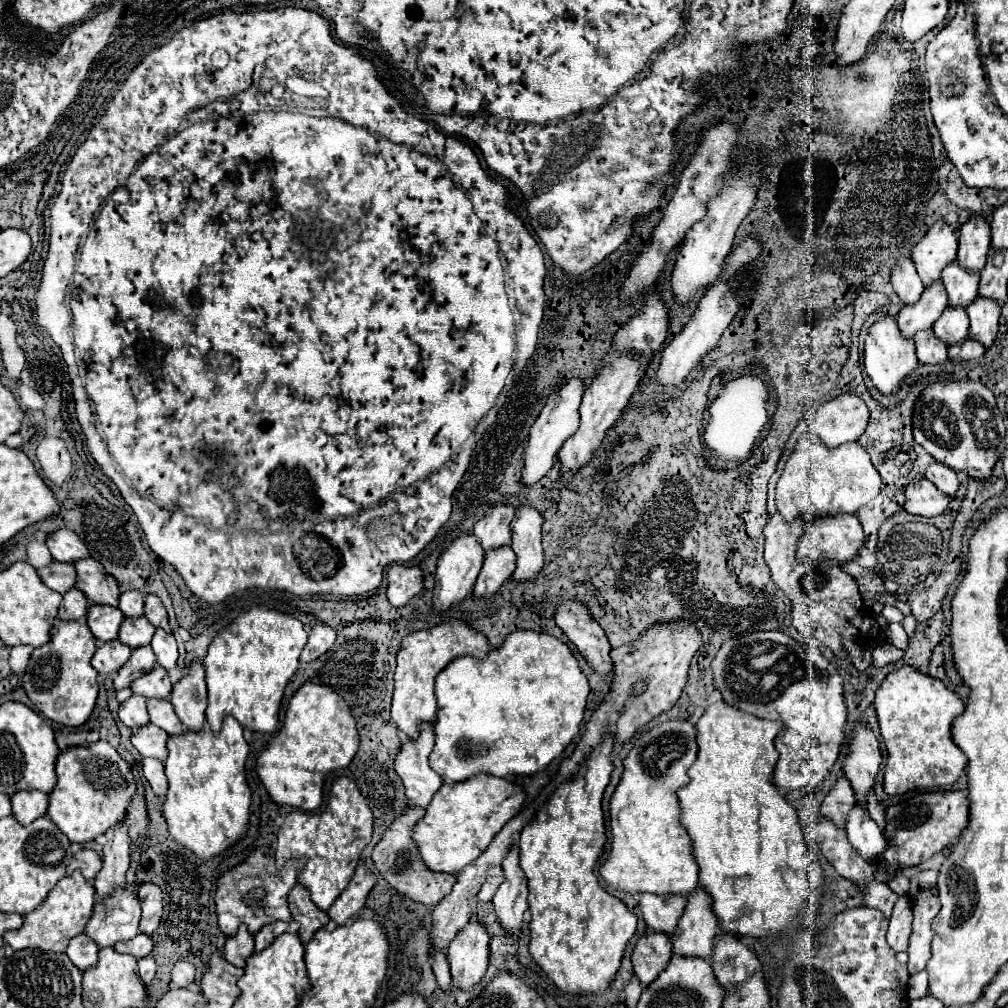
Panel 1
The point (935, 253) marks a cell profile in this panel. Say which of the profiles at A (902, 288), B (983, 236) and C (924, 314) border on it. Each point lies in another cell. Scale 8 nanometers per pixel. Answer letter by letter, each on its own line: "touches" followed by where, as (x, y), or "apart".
A: touches (917, 271)
B: touches (958, 245)
C: touches (933, 283)

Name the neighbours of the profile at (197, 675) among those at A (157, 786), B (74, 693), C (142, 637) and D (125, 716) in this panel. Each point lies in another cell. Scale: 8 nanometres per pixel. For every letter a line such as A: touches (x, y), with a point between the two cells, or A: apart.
A: apart
B: apart
C: apart
D: apart

